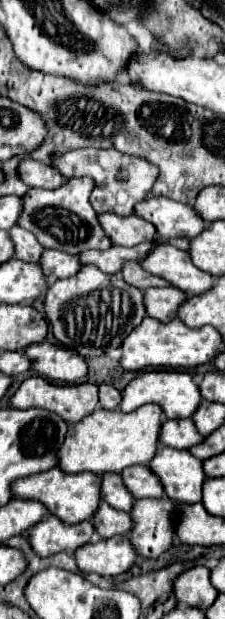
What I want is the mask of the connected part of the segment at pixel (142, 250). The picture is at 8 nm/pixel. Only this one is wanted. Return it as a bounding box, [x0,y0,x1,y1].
[80,240,160,274]

